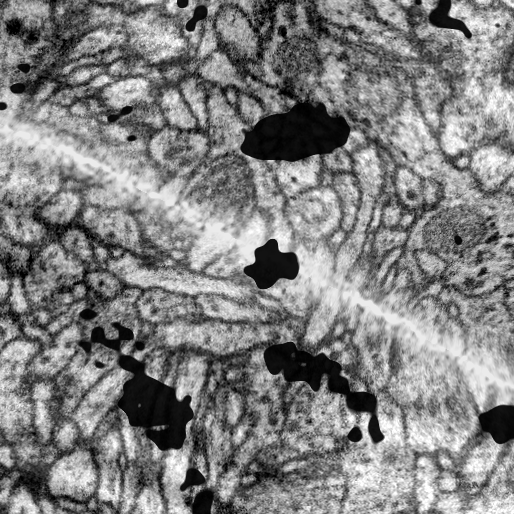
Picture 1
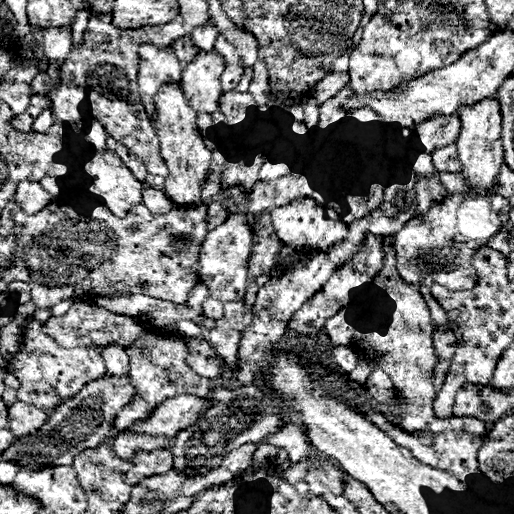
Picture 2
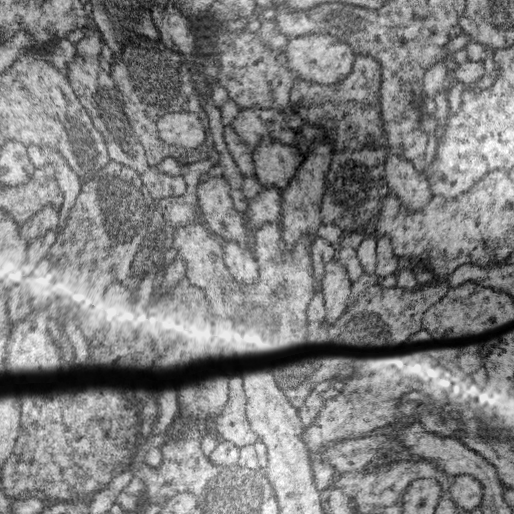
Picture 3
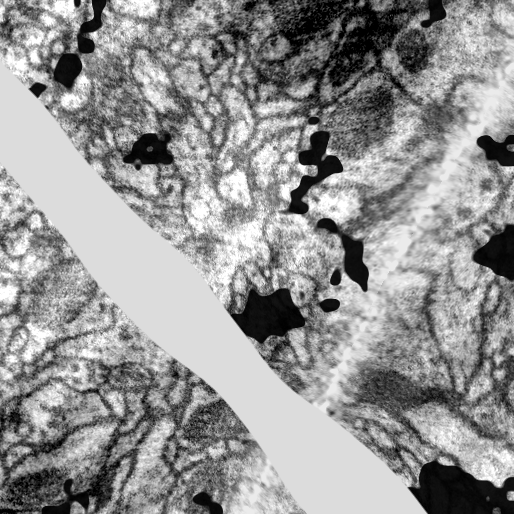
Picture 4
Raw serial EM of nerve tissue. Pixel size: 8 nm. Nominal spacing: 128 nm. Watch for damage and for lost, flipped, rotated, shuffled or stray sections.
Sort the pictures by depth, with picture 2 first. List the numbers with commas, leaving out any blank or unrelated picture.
2, 4, 3, 1

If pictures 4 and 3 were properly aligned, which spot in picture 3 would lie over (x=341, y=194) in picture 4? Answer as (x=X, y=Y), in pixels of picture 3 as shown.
(x=132, y=290)

